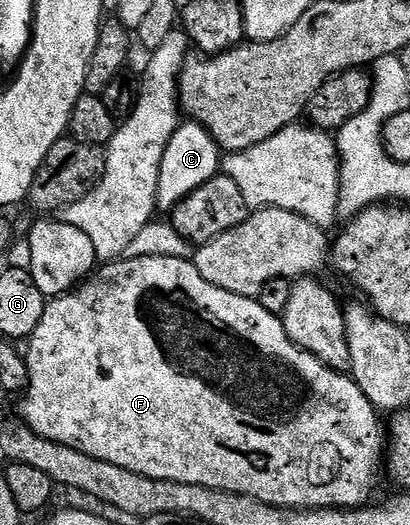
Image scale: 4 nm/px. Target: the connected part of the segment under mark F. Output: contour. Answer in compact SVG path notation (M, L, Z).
M129 257L117 259L104 264L95 270L83 283L76 286L71 293L62 297L53 297L45 304L42 323L33 331L30 338L30 355L28 363L28 387L26 392L19 398L19 420L30 427L42 437L54 443L62 443L66 447L74 447L74 451L82 451L94 459L102 459L106 463L114 463L114 467L122 467L126 471L134 471L143 477L169 481L170 483L184 483L186 485L201 485L207 489L221 489L223 493L237 493L243 497L253 497L255 501L261 501L267 505L276 505L280 509L359 509L369 504L368 496L376 485L376 476L382 473L382 466L386 461L386 429L380 426L381 414L366 399L366 395L359 389L355 381L348 373L339 373L330 367L326 367L314 355L302 351L286 335L286 327L279 316L270 314L259 305L256 297L243 297L234 295L230 291L222 291L222 287L214 287L214 283L206 283L198 271L195 260L170 259L169 257Z

